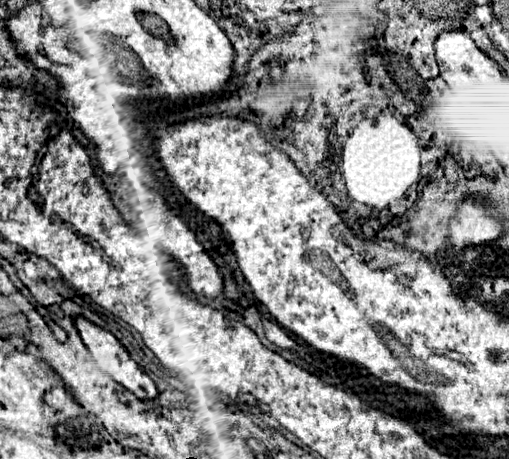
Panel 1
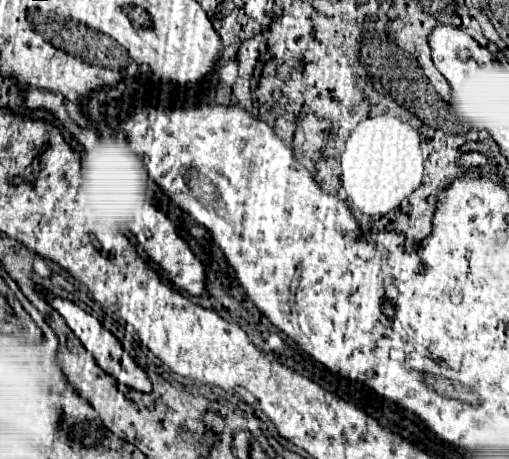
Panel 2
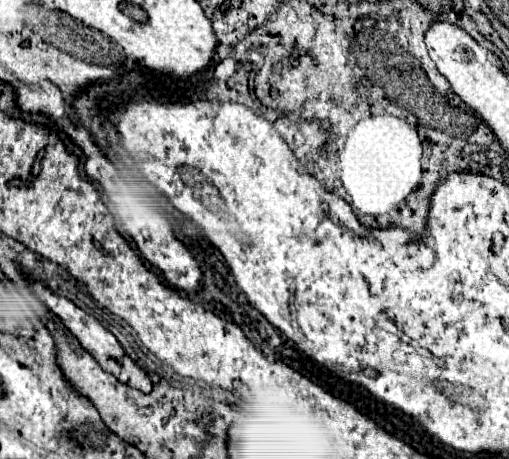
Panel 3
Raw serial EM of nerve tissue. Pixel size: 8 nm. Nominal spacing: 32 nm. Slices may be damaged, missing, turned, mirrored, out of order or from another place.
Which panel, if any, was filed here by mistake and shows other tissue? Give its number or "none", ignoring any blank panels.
none

